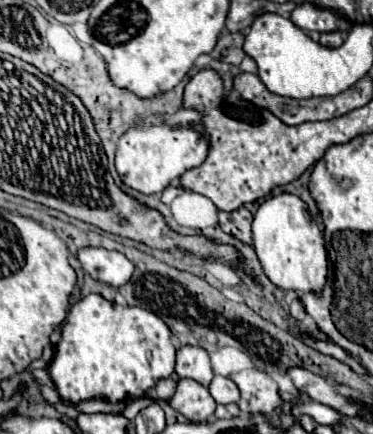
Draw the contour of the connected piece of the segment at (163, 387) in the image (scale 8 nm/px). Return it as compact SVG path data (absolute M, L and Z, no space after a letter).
M164 379L164 381L158 381L158 385L156 385L156 395L164 401L168 401L174 391L176 391L176 381L174 379Z

